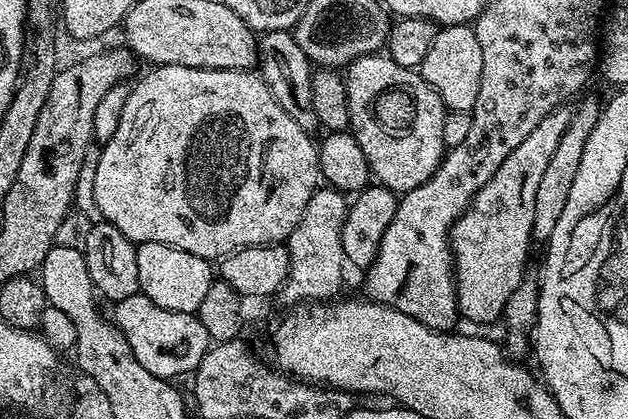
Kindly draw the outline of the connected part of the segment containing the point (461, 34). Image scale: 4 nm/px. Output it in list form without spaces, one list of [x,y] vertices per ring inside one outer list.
[[[470,25],[445,26],[436,29],[433,44],[425,52],[421,73],[435,89],[444,107],[451,112],[471,112],[477,104],[477,92],[481,88],[481,44]]]

